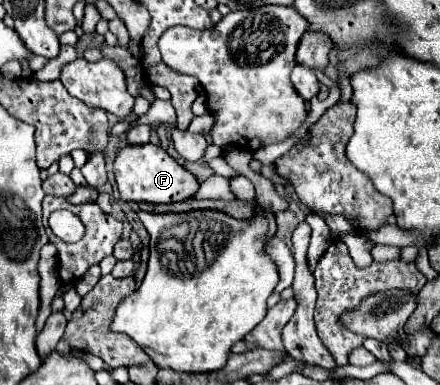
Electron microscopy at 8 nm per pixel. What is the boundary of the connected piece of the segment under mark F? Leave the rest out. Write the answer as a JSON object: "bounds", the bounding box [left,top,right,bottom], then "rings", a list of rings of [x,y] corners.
{"bounds":[114,145,200,203],"rings":[[[126,145],[114,161],[116,185],[120,199],[126,203],[176,203],[192,199],[200,187],[196,177],[174,161],[160,145]]]}

